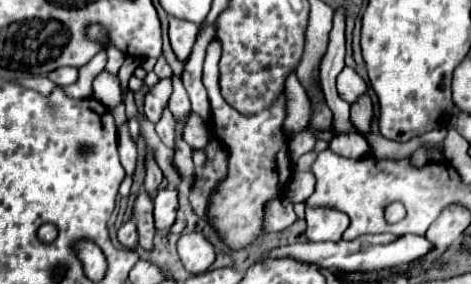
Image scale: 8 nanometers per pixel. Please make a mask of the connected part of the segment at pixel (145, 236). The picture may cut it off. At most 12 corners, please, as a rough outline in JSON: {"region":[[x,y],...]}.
{"region":[[138,192],[132,214],[138,244],[150,250],[156,228],[152,196]]}

